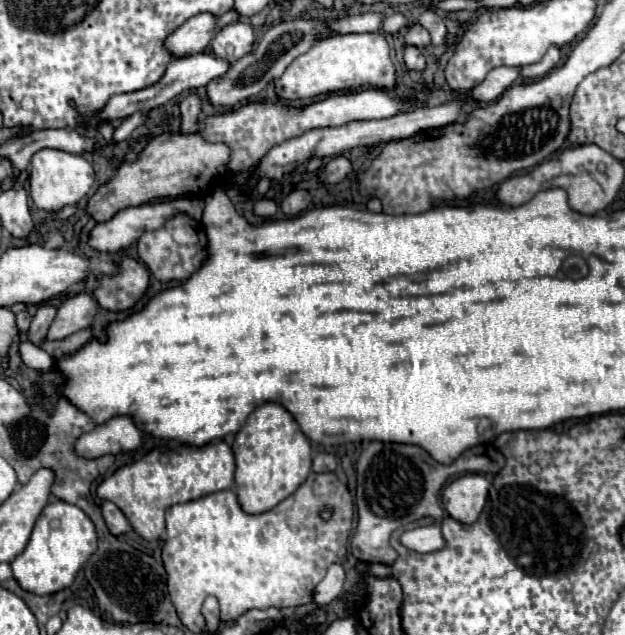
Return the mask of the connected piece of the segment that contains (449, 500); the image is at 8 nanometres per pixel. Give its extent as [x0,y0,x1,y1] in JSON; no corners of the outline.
[442,474,490,524]

